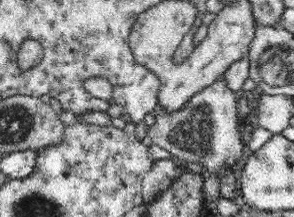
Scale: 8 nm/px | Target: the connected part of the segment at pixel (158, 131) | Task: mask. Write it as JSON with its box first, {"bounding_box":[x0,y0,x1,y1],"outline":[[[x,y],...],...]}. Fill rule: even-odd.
{"bounding_box":[148,75,242,179],"outline":[[[224,75],[218,77],[210,87],[206,87],[202,93],[196,93],[186,109],[178,111],[178,113],[164,113],[158,115],[154,125],[148,131],[148,137],[152,139],[154,145],[164,147],[166,151],[170,151],[172,159],[182,161],[182,163],[190,163],[194,169],[198,167],[206,167],[210,175],[222,179],[220,171],[224,167],[232,167],[236,165],[236,161],[242,157],[242,125],[238,119],[238,99],[236,93],[232,89],[228,89]]]}

